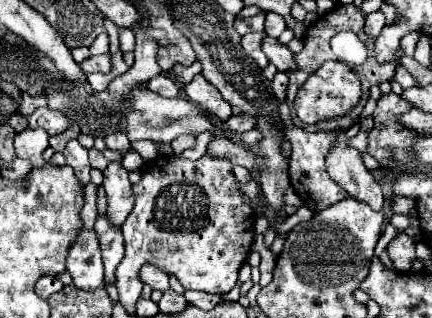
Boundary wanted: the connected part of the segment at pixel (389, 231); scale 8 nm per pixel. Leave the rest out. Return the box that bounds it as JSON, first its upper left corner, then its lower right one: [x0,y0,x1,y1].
[374,223,398,256]

